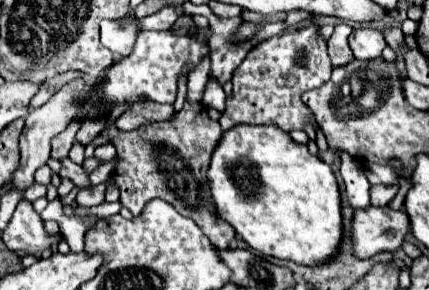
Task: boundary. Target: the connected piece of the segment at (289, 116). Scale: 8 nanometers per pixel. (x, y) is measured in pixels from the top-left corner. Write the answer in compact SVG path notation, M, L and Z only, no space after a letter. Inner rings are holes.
M315 25L261 41L233 73L233 97L227 99L227 109L219 119L221 129L229 131L239 123L277 125L283 131L303 129L311 123L311 111L301 103L301 93L321 87L331 71L333 65L327 55L327 41L319 35Z

